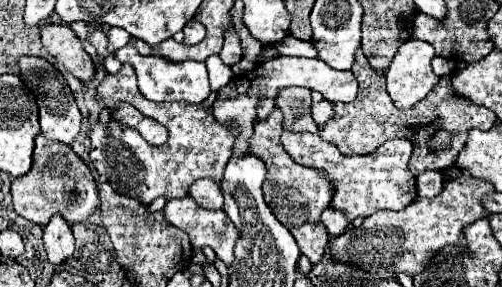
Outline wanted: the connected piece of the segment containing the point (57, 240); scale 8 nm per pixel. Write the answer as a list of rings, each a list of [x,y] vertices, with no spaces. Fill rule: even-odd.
[[[55,215],[43,227],[43,245],[45,245],[47,257],[53,265],[61,265],[65,259],[69,259],[73,255],[75,239],[73,239],[69,223],[61,215]]]

